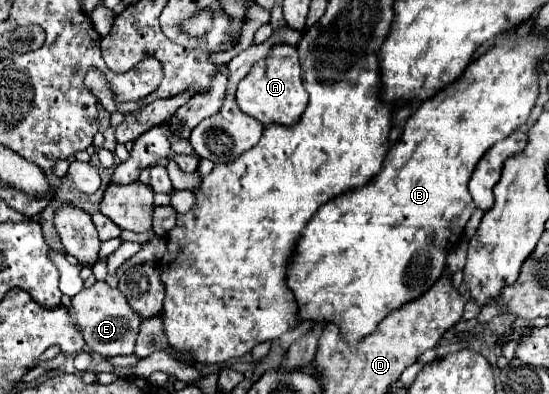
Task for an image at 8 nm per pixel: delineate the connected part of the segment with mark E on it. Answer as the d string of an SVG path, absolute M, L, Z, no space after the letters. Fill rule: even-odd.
M97 281L93 287L79 291L71 299L71 305L67 311L69 311L71 323L81 329L85 345L93 353L99 353L107 359L115 357L115 355L131 355L133 353L141 319L137 313L131 311L125 295L119 289L111 289L107 283Z

